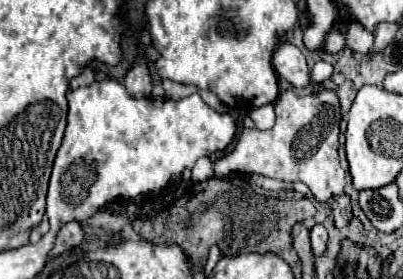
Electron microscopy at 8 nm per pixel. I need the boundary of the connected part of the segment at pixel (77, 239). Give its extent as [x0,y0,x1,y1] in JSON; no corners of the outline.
[50,221,84,257]

